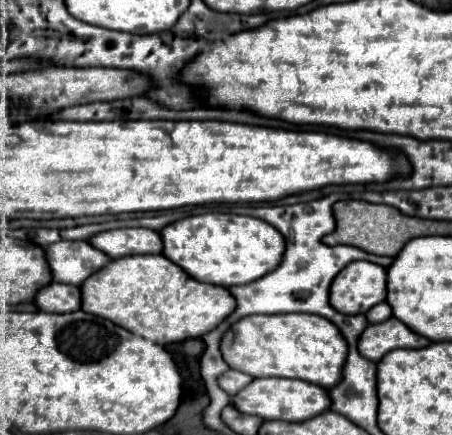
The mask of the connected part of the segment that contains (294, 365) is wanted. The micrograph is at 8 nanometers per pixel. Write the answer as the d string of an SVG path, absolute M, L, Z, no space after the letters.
M275 314L245 316L235 322L221 338L221 354L225 362L251 378L279 376L313 382L321 388L337 384L341 366L345 364L347 342L333 322L311 314Z

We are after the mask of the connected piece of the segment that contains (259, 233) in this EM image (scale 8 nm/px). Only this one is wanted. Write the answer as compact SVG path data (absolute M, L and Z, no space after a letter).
M221 212L197 214L167 224L159 234L163 240L165 258L181 266L191 278L223 288L253 282L263 274L275 270L285 252L283 236L271 224L251 216Z

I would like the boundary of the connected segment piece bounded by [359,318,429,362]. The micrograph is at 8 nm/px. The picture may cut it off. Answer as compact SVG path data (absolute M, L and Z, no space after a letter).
M389 318L379 324L369 324L359 336L359 354L371 362L379 362L387 352L395 348L423 348L429 340L405 328L397 318Z

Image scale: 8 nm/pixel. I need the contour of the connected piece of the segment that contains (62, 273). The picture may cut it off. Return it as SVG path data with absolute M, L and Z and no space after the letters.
M87 240L55 242L45 248L45 258L49 262L53 282L73 286L79 286L85 278L109 262L109 256L97 252L97 248L93 248Z

